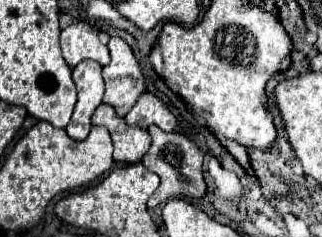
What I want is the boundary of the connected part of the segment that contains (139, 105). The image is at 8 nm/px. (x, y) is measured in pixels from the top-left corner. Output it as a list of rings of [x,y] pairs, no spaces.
[[[144,92],[138,98],[138,102],[126,114],[124,120],[130,126],[138,126],[138,128],[148,128],[150,124],[156,124],[164,132],[172,132],[174,126],[176,126],[176,116],[166,108],[166,104],[162,100],[158,100],[150,92]]]

